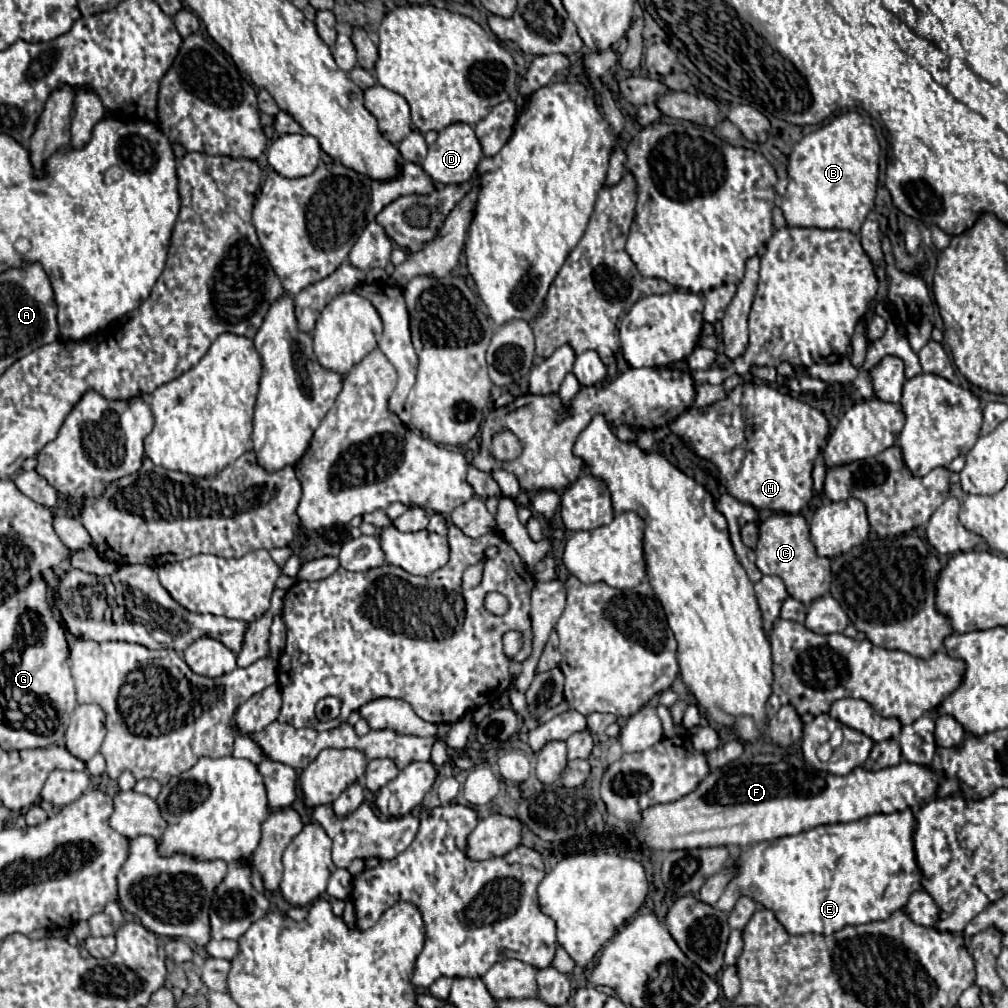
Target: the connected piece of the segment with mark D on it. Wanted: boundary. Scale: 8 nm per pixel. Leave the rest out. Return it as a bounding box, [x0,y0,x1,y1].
[423,124,481,184]

